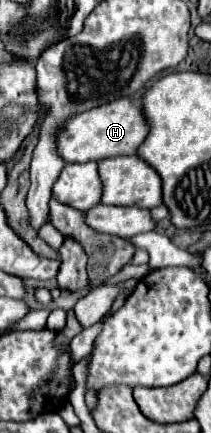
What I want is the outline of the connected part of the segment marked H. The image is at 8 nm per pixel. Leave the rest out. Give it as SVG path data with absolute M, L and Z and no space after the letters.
M115 99L111 103L93 107L85 113L77 113L73 119L67 119L55 135L57 155L65 163L87 163L103 161L109 157L133 155L141 141L147 137L149 127L145 125L141 107L135 107L129 99Z

